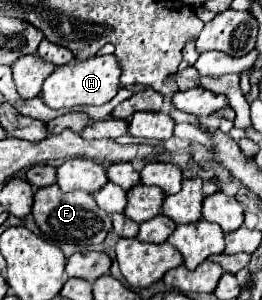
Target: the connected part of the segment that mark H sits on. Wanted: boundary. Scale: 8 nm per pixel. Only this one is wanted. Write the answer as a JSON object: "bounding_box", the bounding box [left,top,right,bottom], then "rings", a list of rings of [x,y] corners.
{"bounding_box":[41,56,119,108],"rings":[[[93,56],[83,62],[75,64],[65,64],[57,66],[53,74],[45,80],[43,90],[41,90],[41,100],[53,108],[75,108],[75,106],[101,106],[107,104],[119,90],[119,64],[115,56]]]}

